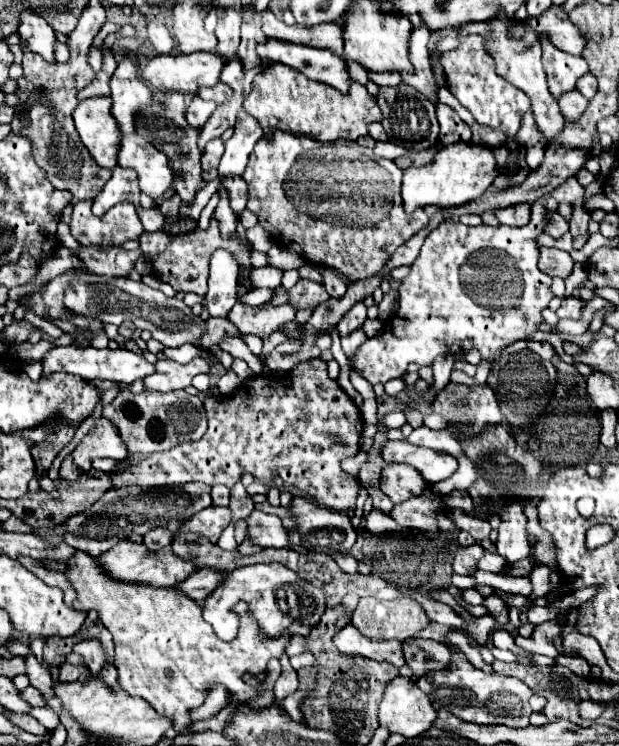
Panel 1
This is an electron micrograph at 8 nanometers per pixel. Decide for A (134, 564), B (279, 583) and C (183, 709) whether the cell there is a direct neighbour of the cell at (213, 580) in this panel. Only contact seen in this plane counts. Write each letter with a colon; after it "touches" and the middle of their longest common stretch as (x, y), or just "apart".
A: touches (186, 578)
B: touches (215, 589)
C: touches (187, 594)

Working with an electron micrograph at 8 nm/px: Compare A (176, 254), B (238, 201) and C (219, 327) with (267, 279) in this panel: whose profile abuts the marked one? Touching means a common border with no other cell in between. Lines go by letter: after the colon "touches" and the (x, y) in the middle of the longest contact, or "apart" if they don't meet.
A: touches (250, 278)
B: apart
C: apart

